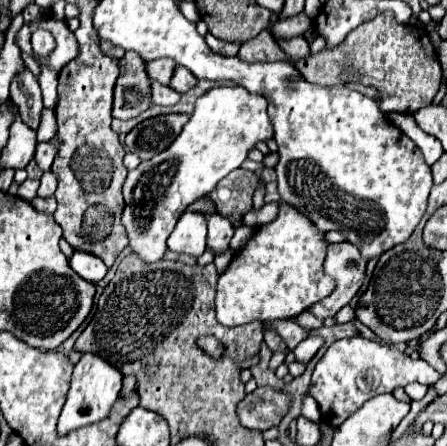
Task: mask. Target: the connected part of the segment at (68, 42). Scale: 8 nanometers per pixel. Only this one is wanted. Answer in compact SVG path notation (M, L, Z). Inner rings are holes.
M50 16L40 22L40 28L50 30L56 40L56 50L52 50L52 54L48 54L48 66L52 66L52 70L60 70L64 64L68 64L78 54L78 42L76 42L74 34L68 30L66 20L60 22Z

